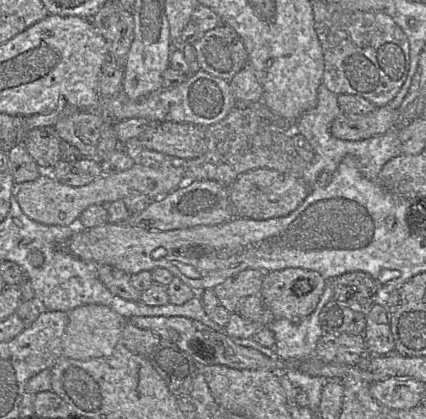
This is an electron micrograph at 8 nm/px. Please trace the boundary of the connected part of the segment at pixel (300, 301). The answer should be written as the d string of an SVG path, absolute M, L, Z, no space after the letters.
M300 267L272 270L264 273L260 297L275 318L286 318L295 323L315 310L327 284L328 280L314 270Z

